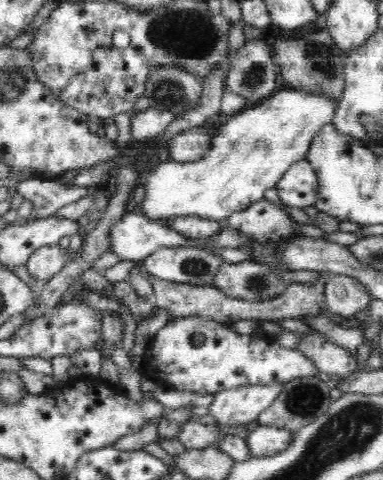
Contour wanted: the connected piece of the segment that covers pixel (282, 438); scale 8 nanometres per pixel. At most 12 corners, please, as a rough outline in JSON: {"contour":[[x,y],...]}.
{"contour":[[258,423],[244,440],[253,456],[286,448],[293,430]]}

